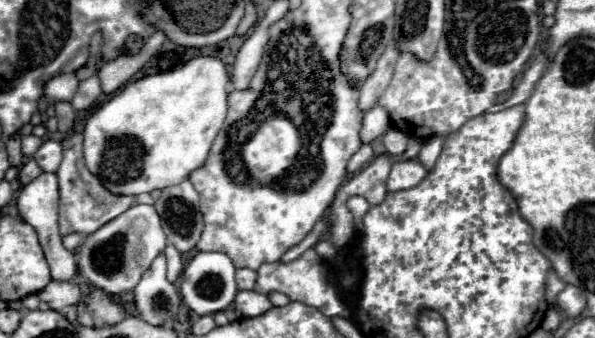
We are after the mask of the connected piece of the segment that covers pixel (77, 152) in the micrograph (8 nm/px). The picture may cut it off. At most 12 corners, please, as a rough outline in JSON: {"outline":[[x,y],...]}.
{"outline":[[82,134],[62,140],[60,236],[92,234],[132,206],[84,168]]}

